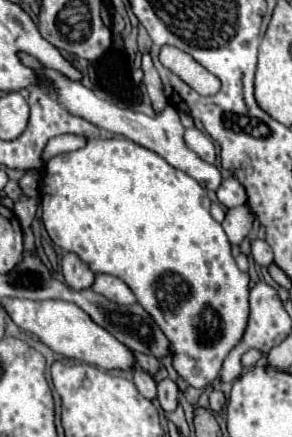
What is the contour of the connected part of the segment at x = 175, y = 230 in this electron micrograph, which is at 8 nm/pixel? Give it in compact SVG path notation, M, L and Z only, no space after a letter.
M125 137L89 139L83 149L51 159L41 187L43 225L51 241L75 253L93 273L109 273L123 279L137 301L149 311L173 343L173 367L195 389L209 387L227 353L241 339L249 317L249 277L241 273L231 257L231 245L223 227L209 213L205 189L171 167L157 153L135 145Z

